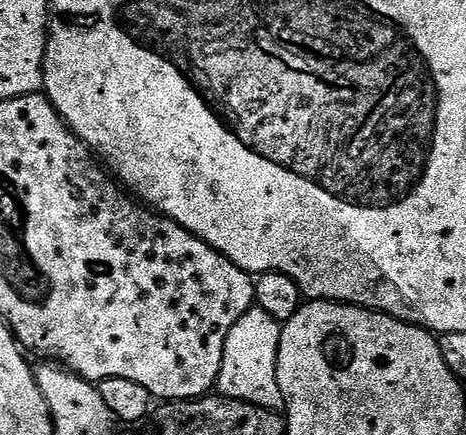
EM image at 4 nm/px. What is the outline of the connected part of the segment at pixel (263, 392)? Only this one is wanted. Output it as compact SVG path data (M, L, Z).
M259 308L248 309L231 327L227 343L223 347L223 363L217 376L216 392L232 401L246 401L268 413L280 414L285 407L285 396L279 387L279 343L282 322L271 319L267 311Z

